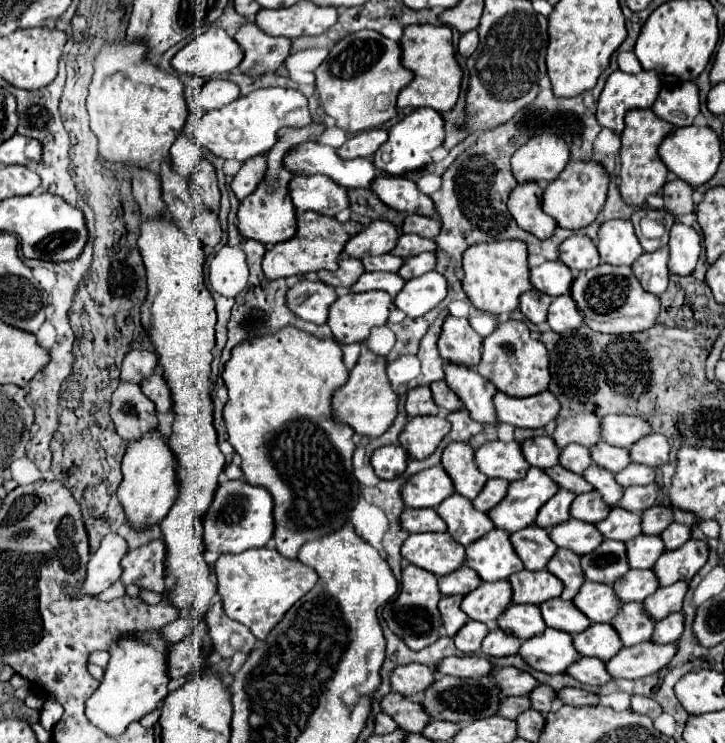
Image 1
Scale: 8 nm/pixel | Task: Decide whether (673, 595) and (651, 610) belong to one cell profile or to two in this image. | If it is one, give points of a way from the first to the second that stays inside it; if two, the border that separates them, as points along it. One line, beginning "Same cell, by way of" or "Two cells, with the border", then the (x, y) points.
Same cell, by way of (664, 603)

